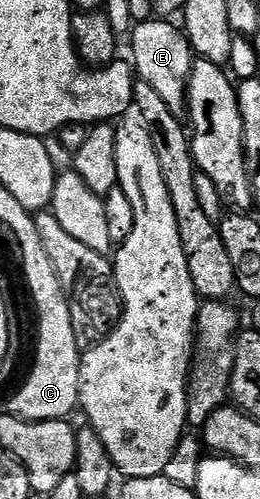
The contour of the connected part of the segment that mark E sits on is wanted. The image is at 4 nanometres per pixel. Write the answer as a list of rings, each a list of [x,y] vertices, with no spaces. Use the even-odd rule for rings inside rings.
[[[152,17],[136,22],[129,40],[131,39],[130,58],[133,60],[134,74],[140,80],[148,82],[169,109],[179,117],[187,110],[187,83],[191,80],[191,68],[195,66],[197,56],[191,50],[191,42],[187,40],[186,34],[176,27],[171,21]]]

